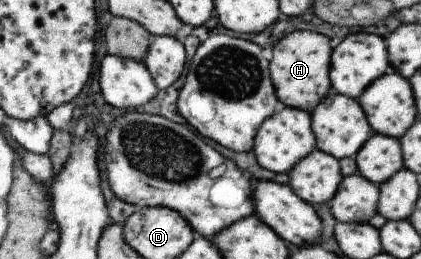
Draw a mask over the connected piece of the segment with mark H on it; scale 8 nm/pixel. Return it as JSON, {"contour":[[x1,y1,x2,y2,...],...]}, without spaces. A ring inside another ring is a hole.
{"contour":[[311,30,292,31,274,45,270,50,272,53,270,74,278,98,286,107,301,108,311,113,333,92,331,79,333,50,329,36]]}

